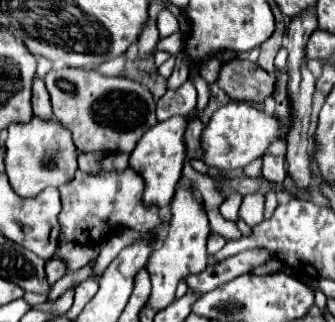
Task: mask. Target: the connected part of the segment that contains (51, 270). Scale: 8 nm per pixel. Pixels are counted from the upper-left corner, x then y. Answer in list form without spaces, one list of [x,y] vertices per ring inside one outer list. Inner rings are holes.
[[[50,258],[50,260],[46,262],[46,278],[48,278],[48,284],[50,284],[50,286],[52,286],[56,280],[60,280],[64,274],[66,274],[66,266],[64,266],[62,260]]]

